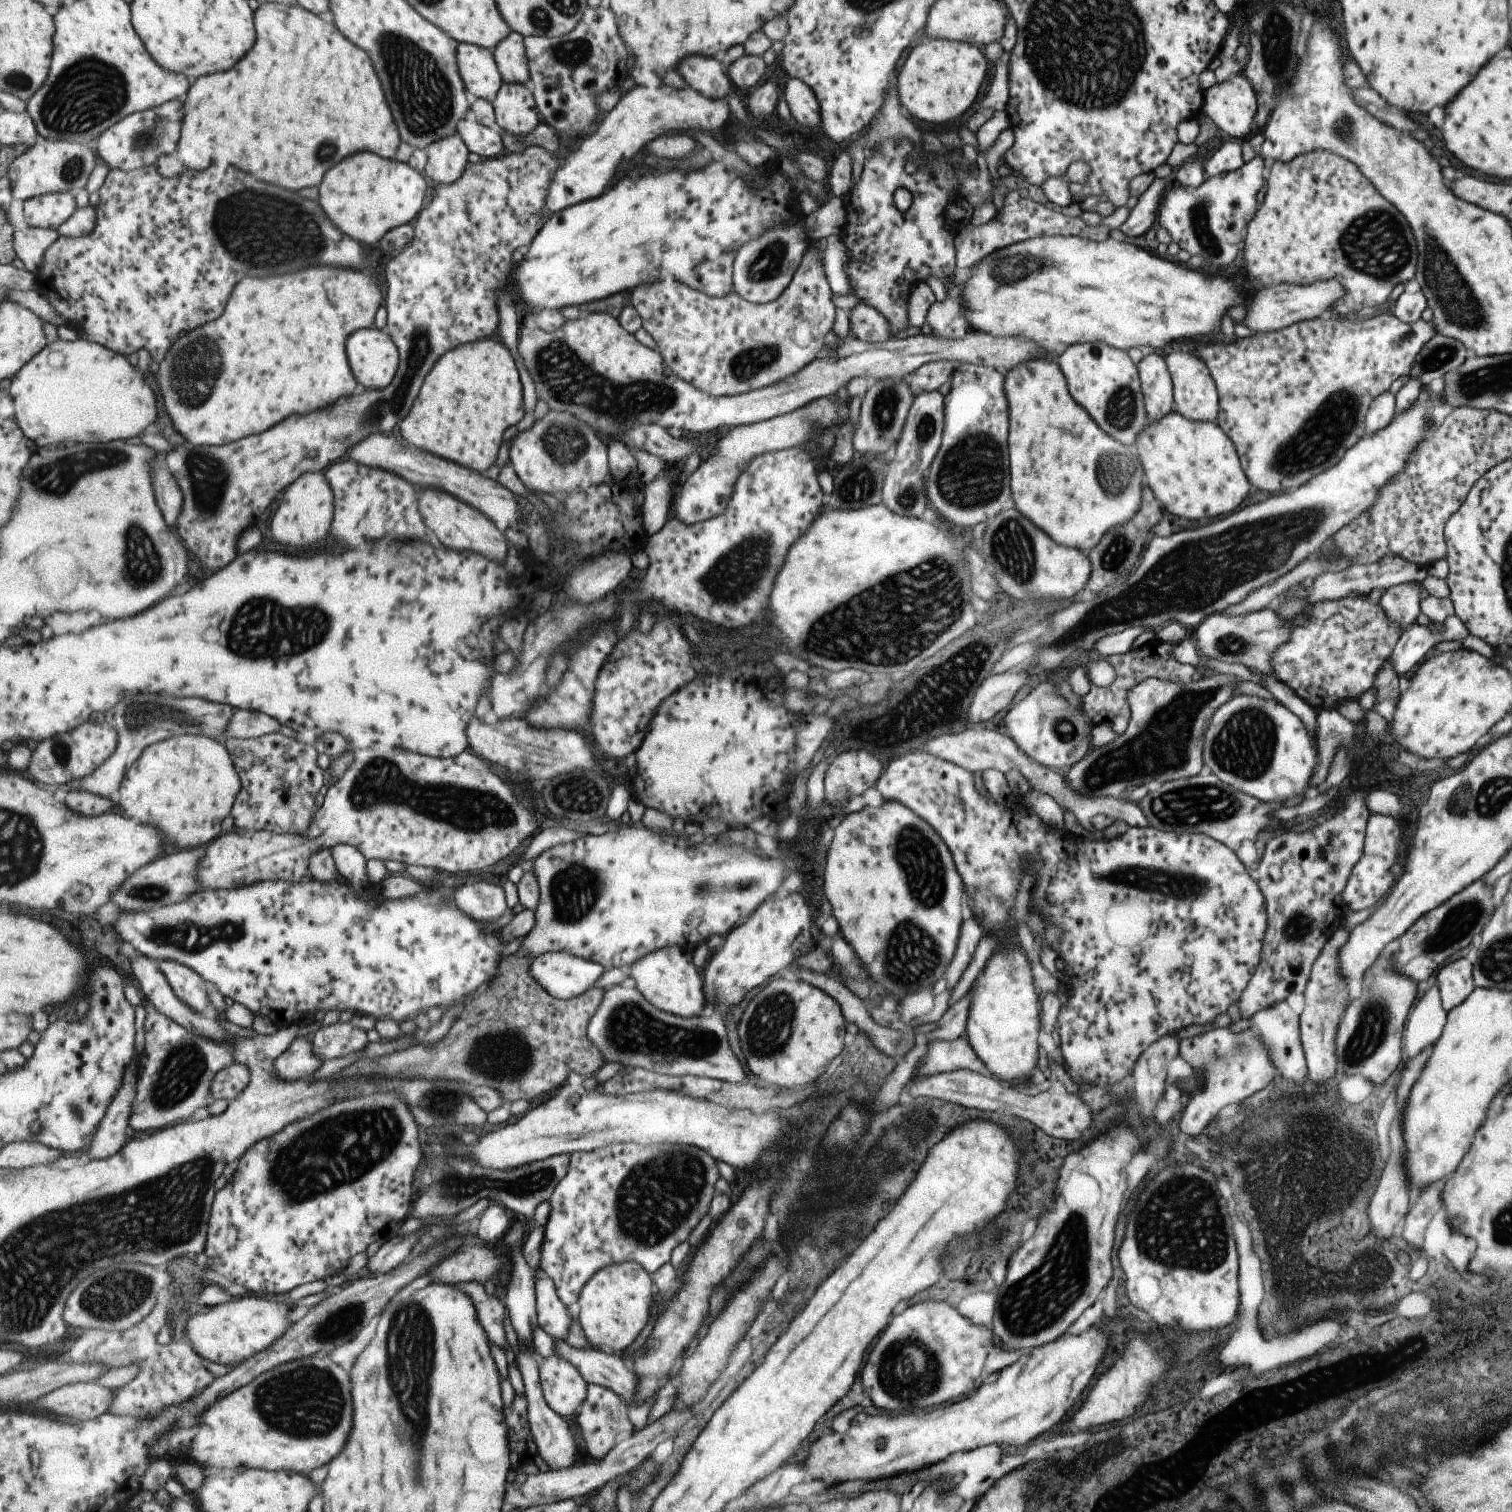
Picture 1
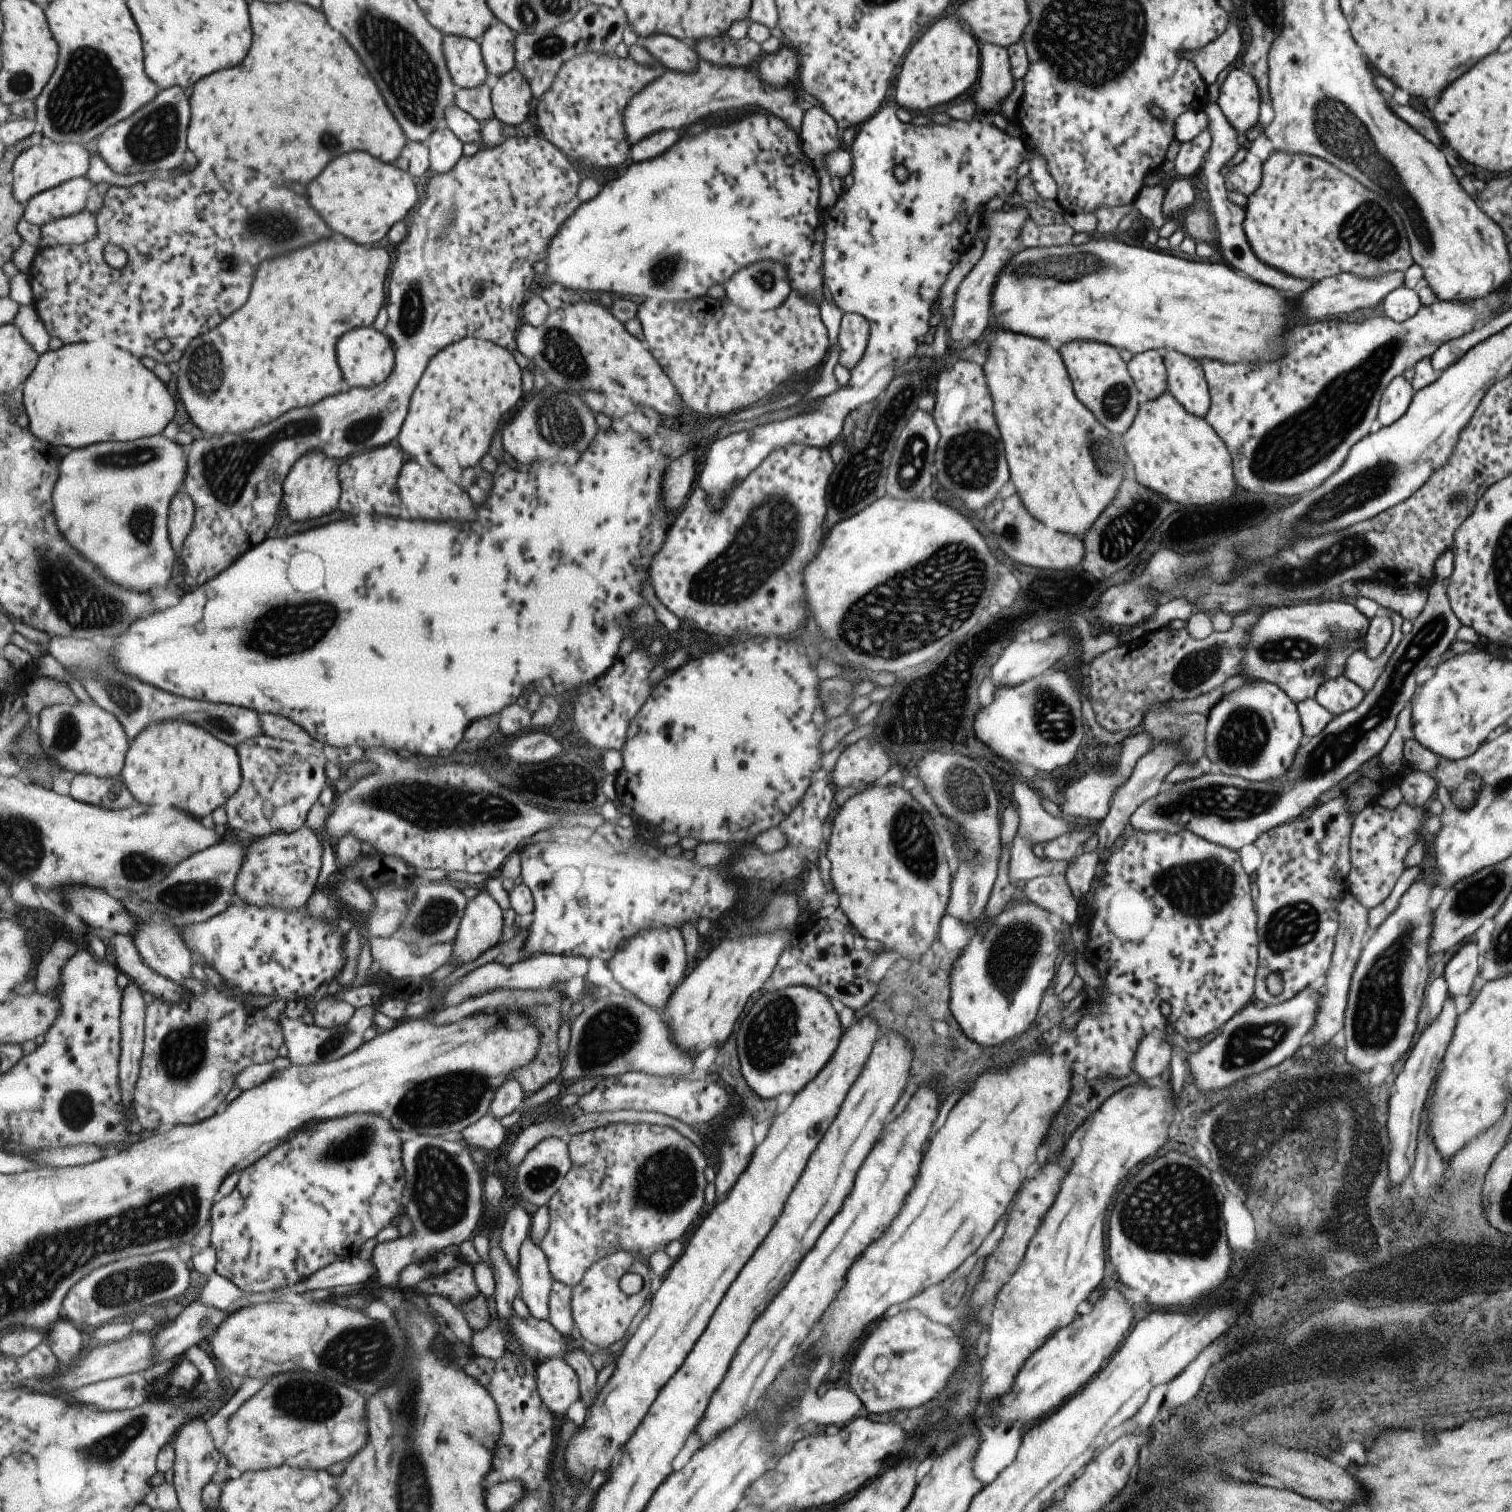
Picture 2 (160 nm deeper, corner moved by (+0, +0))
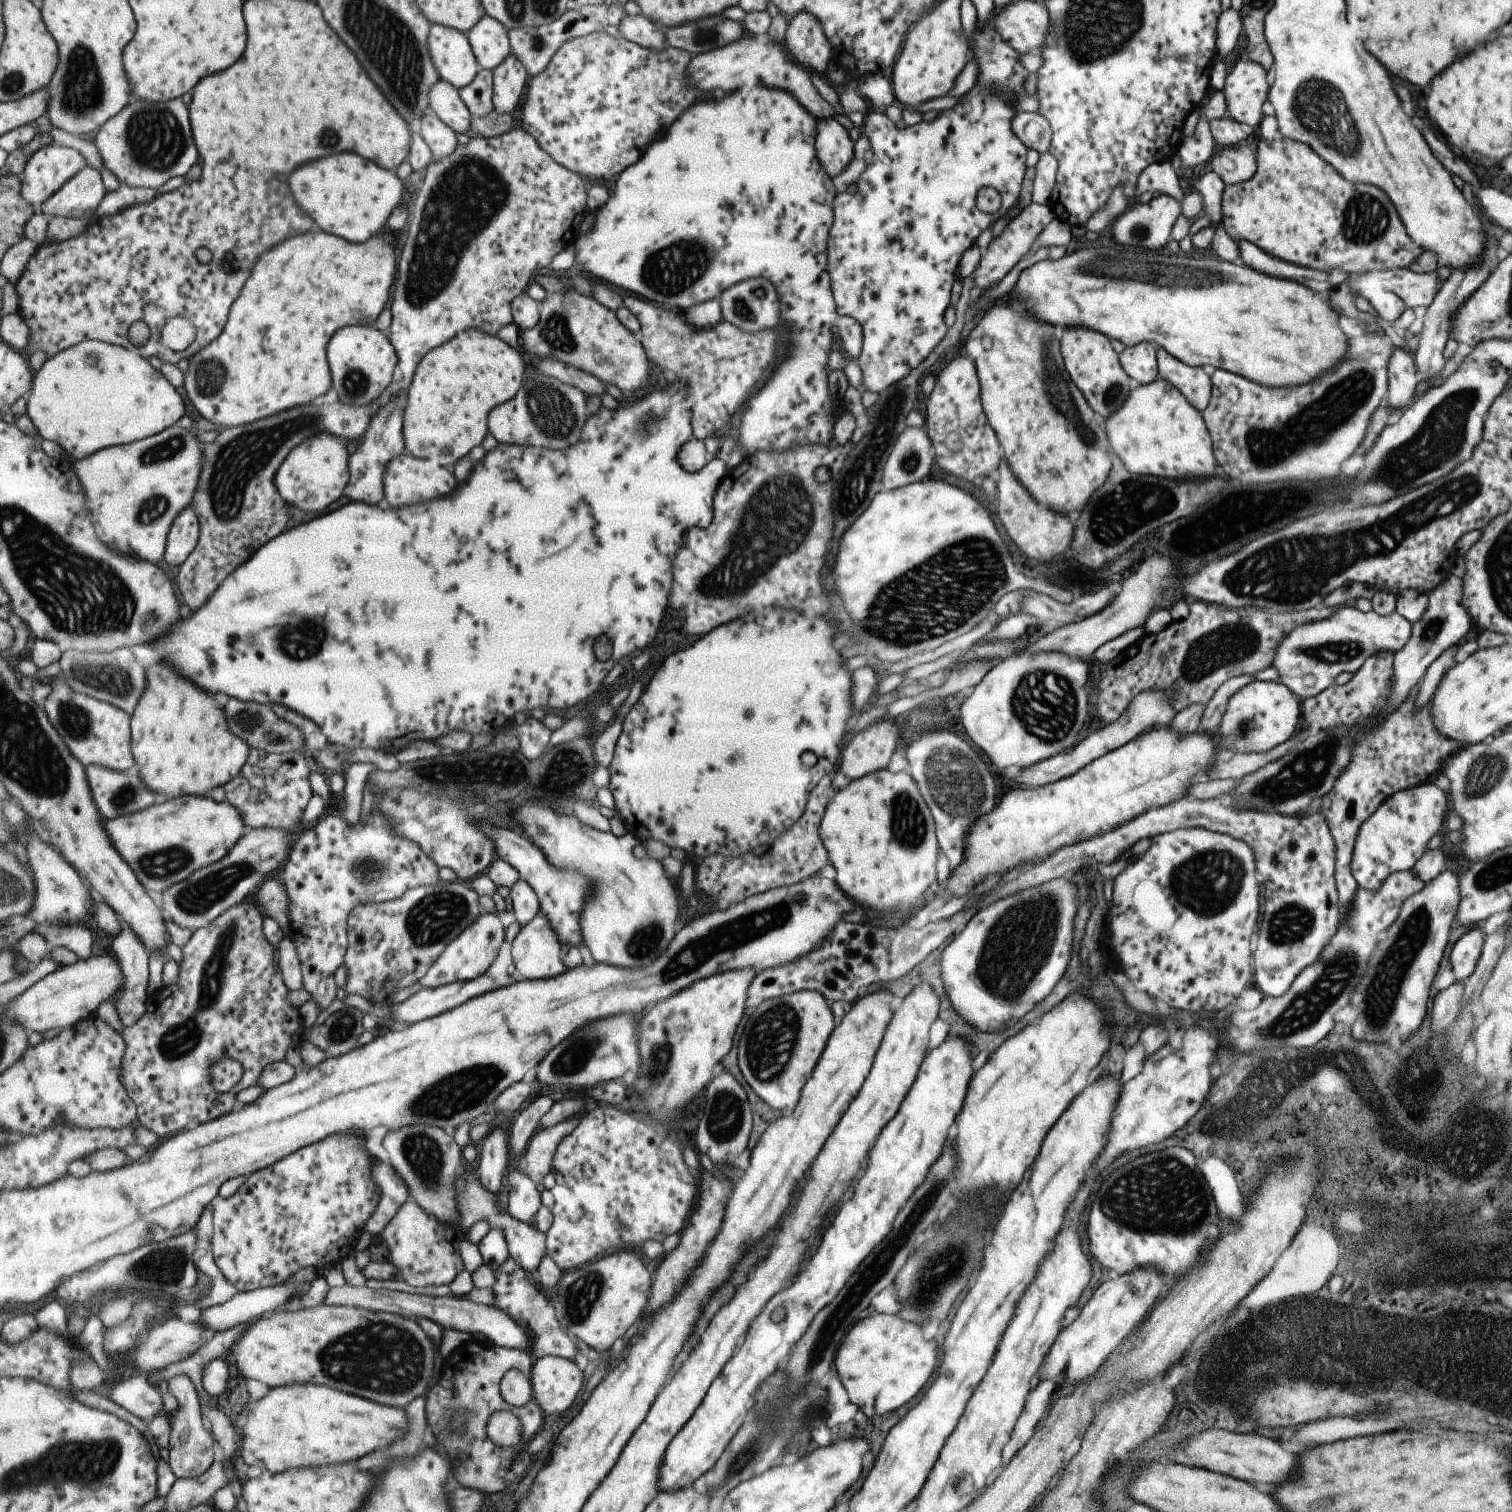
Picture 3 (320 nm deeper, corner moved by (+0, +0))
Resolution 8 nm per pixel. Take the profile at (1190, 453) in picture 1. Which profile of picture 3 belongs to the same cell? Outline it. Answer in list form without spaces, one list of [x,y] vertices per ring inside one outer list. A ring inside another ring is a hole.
[[[1157,376],[1153,382],[1130,388],[1122,405],[1102,421],[1109,450],[1120,458],[1130,473],[1180,481],[1222,475],[1201,413],[1165,379]]]

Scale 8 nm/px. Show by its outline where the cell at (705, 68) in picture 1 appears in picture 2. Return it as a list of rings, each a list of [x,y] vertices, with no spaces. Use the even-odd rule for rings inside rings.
[[[651,34],[651,38],[640,38],[638,44],[644,54],[651,54],[661,65],[671,70],[693,70],[699,62],[697,52],[673,36]]]

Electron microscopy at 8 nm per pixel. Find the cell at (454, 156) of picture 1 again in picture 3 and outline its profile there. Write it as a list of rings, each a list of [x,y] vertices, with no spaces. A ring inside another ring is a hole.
[[[431,109],[422,118],[421,134],[431,147],[436,160],[453,154],[460,145],[457,140],[457,132],[447,126]]]

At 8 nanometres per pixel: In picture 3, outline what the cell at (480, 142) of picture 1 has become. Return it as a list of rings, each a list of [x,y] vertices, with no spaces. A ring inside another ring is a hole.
[[[442,80],[430,90],[430,109],[458,133],[469,134],[472,112],[461,98],[460,89]]]

